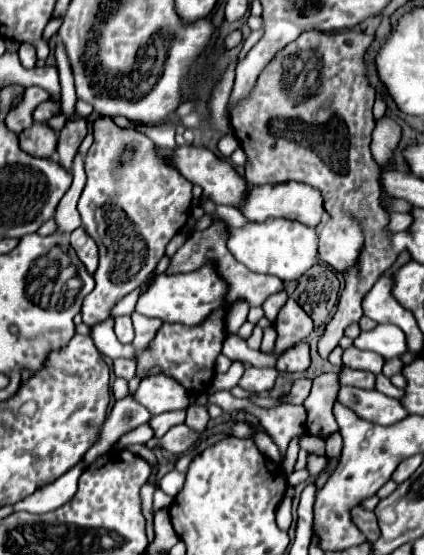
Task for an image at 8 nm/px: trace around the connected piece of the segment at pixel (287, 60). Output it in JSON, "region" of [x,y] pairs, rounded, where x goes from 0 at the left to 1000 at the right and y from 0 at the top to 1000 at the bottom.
{"region":[[[752,54],[715,58],[686,83],[672,83],[653,97],[653,105],[644,105],[644,112],[611,137],[592,173],[578,184],[568,184],[545,205],[545,227],[583,277],[578,324],[587,332],[625,335],[625,332],[663,332],[686,324],[733,332],[762,350],[767,378],[776,389],[828,386],[847,393],[861,407],[856,465],[837,479],[837,486],[818,486],[814,494],[818,512],[814,512],[814,523],[804,526],[795,562],[767,587],[767,602],[752,609],[748,634],[762,645],[771,645],[776,634],[800,620],[814,591],[856,573],[851,548],[861,530],[880,519],[894,497],[908,486],[917,486],[941,465],[941,454],[922,440],[927,422],[908,411],[917,404],[917,386],[913,378],[899,375],[899,364],[894,364],[899,357],[899,339],[889,328],[894,299],[884,295],[870,274],[875,238],[884,231],[884,213],[880,213],[884,159],[875,155],[870,137],[861,133],[866,130],[861,94],[875,86],[875,79],[880,79],[880,65],[833,58],[833,54],[795,58],[795,61],[767,61]]]}

